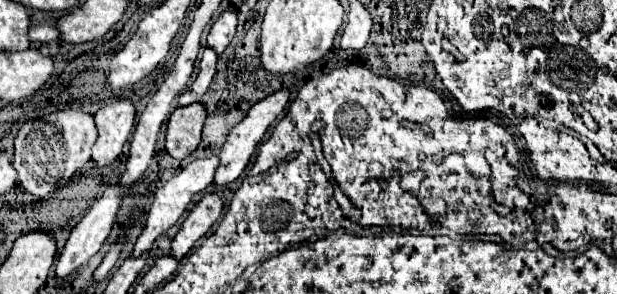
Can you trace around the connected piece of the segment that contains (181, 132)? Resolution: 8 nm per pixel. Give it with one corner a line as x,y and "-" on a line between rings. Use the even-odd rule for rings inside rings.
202,103
178,107
168,121
166,151
174,159
184,159
186,155
190,155
202,139
204,121
206,121
206,107

